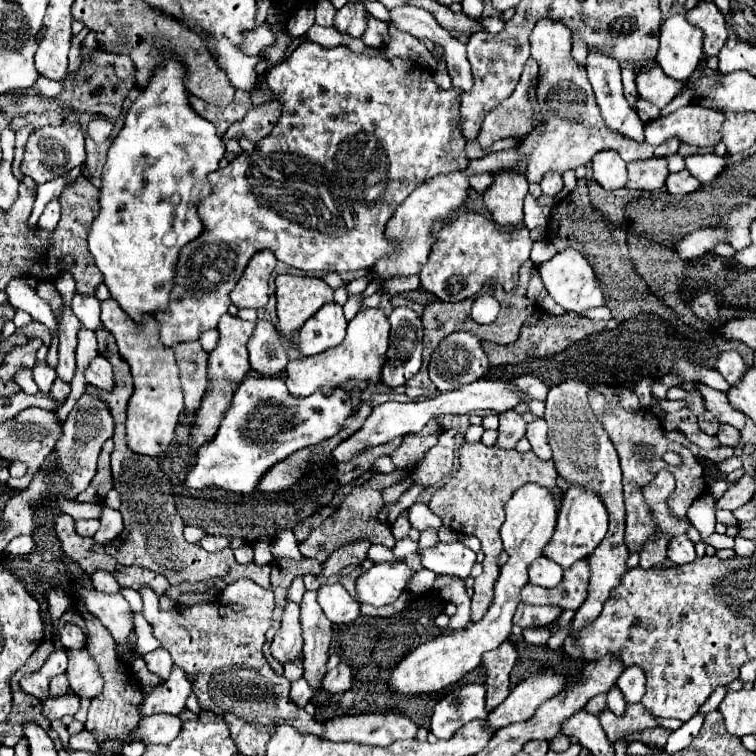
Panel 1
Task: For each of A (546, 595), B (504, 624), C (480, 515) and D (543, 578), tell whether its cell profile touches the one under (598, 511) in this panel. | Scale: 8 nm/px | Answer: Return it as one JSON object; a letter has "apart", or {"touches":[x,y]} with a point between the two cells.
{"A":{"touches":[575,562]},"B":{"touches":[551,534]},"C":{"touches":[562,500]},"D":{"touches":[553,561]}}

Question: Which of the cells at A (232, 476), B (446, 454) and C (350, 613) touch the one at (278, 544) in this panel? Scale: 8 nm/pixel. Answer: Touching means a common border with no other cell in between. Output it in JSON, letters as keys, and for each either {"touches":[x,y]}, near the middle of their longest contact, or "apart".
{"A":"apart","B":"apart","C":"apart"}

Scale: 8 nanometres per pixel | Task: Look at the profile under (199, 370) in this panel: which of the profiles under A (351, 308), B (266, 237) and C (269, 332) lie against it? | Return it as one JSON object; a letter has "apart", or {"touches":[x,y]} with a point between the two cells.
{"A":"apart","B":{"touches":[184,342]},"C":"apart"}

